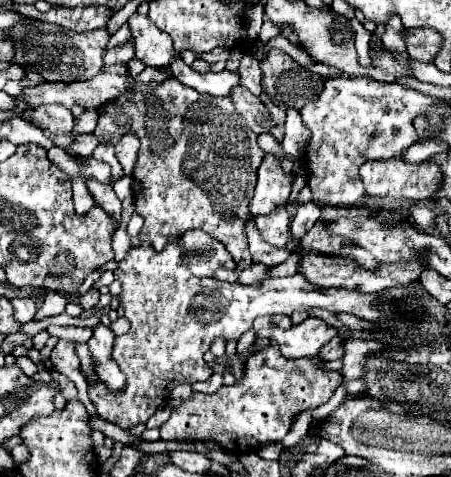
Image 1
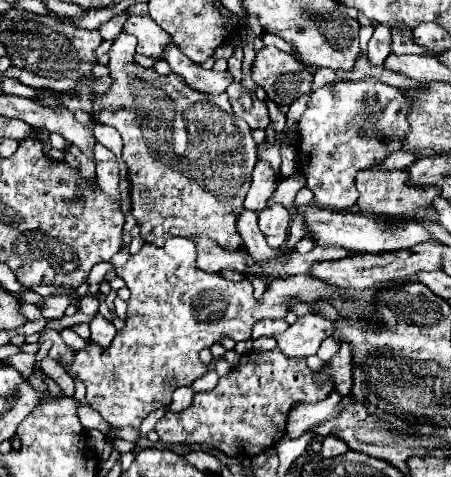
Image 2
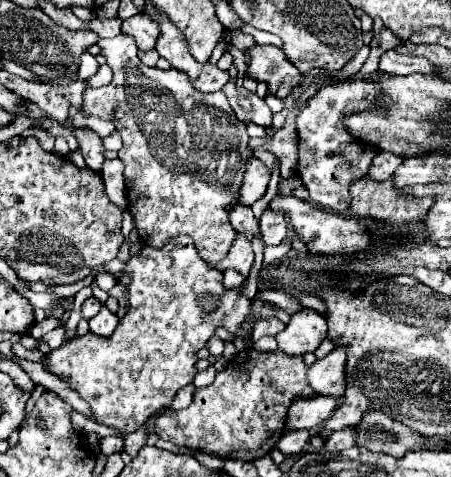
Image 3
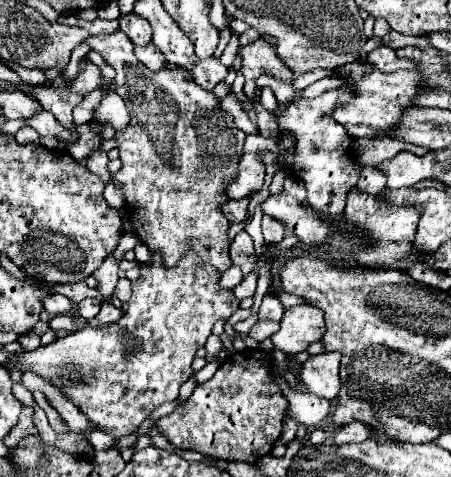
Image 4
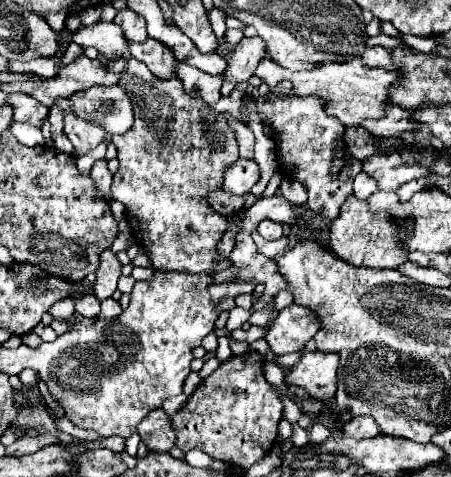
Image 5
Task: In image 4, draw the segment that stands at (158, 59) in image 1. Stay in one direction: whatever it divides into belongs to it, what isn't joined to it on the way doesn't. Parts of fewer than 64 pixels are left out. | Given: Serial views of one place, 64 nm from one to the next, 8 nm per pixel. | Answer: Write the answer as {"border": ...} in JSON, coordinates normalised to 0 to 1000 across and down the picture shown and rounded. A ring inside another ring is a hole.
{"border":[[[284,29],[266,38],[266,63],[288,75],[288,84],[302,96],[328,96],[337,88],[337,59],[328,50],[324,38],[302,34],[302,29]]]}

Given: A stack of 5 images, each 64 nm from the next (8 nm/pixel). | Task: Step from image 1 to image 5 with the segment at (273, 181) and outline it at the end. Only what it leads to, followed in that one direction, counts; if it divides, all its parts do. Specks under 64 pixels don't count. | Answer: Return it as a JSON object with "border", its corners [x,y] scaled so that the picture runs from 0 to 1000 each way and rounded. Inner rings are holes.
{"border":[[[532,331],[497,361],[497,403],[519,411],[541,411],[576,377],[576,352],[563,335]]]}

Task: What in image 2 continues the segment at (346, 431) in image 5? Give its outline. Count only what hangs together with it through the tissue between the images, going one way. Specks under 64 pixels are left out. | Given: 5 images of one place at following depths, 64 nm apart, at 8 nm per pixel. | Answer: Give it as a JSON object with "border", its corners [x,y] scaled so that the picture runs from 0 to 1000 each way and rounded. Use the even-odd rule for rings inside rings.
{"border":[[[723,914],[718,922],[714,922],[714,939],[710,939],[710,948],[705,948],[705,956],[710,960],[741,960],[741,956],[754,956],[754,952],[767,952],[767,931],[758,927],[758,922],[745,922],[741,914]]]}

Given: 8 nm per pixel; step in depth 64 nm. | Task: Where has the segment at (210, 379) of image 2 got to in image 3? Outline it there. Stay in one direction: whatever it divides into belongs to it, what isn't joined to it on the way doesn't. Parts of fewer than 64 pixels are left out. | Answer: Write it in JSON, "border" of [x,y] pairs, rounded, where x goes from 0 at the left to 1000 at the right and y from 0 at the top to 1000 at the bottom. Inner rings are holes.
{"border":[[[461,767],[457,776],[448,776],[448,780],[439,780],[435,784],[435,792],[430,792],[430,809],[435,813],[452,813],[452,809],[466,809],[470,801],[475,801],[475,788],[479,788],[479,776],[475,776],[475,767]]]}

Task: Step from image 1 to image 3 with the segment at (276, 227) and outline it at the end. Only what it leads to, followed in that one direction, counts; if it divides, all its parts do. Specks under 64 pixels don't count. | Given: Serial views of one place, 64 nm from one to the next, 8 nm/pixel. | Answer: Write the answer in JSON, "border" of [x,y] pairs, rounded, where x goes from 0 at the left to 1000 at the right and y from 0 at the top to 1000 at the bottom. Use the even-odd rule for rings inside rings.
{"border":[[[585,440],[581,457],[576,457],[576,486],[581,486],[581,503],[590,516],[612,516],[625,503],[639,499],[639,461],[630,444],[612,444],[612,440]]]}

